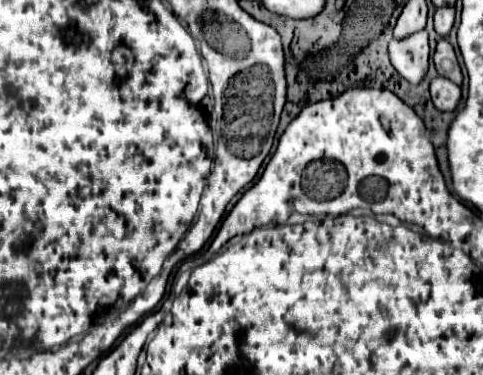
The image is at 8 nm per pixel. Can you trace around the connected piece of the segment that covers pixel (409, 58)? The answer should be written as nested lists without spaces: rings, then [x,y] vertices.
[[[426,29],[402,41],[390,41],[390,61],[394,69],[412,85],[418,85],[428,71],[428,33]]]

